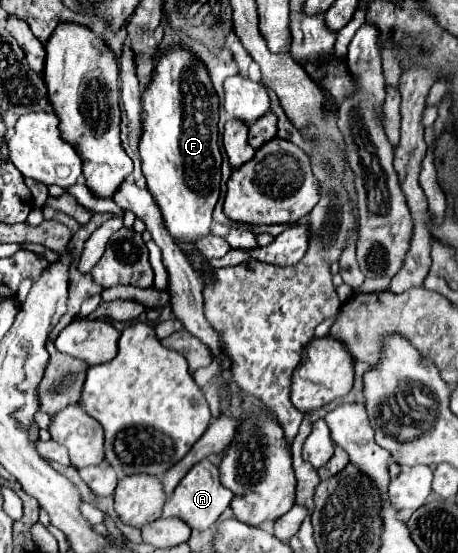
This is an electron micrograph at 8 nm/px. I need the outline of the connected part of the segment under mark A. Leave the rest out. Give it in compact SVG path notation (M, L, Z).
M203 459L197 465L193 465L191 471L181 479L181 483L173 491L171 499L163 507L163 517L179 517L191 529L203 531L203 529L209 529L215 525L219 515L229 507L231 499L233 499L233 493L221 485L217 467L209 459Z

